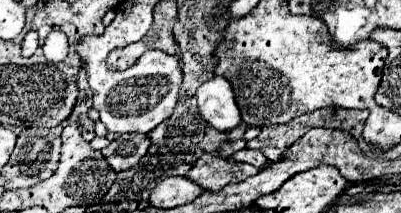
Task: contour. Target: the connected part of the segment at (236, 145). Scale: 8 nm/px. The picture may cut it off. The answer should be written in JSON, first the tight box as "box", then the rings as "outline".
{"box":[219,139,245,157],"outline":[[[237,139],[237,141],[223,141],[219,147],[219,155],[223,157],[231,157],[233,153],[237,153],[239,149],[245,149],[245,139]]]}

